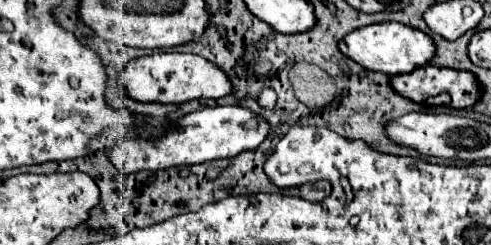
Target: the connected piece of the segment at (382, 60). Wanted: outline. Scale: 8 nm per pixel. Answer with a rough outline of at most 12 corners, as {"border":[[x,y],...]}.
{"border":[[399,22],[349,32],[339,50],[365,70],[427,66],[431,36]]}

